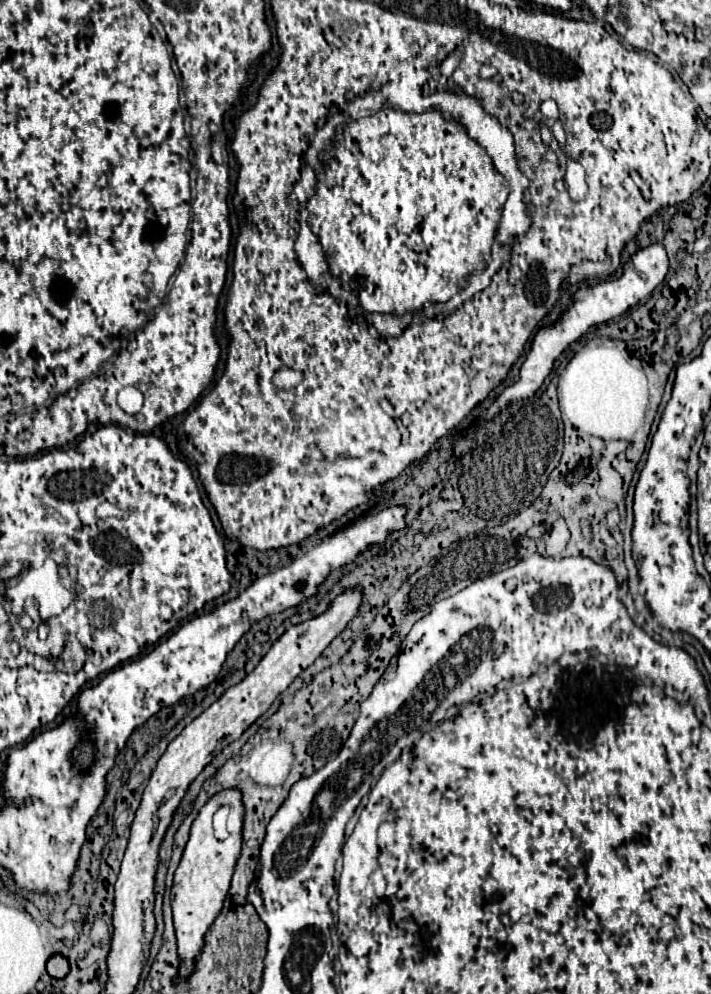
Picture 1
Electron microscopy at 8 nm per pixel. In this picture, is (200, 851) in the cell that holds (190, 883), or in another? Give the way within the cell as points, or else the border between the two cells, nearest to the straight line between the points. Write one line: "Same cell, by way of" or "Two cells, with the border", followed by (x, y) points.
Same cell, by way of (199, 868)

